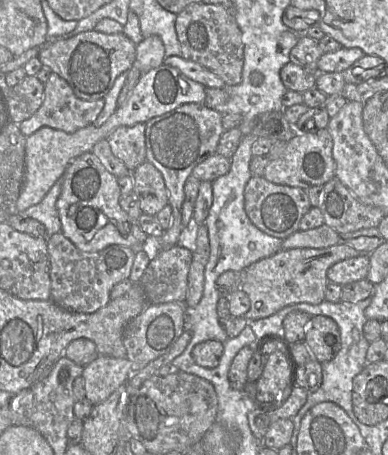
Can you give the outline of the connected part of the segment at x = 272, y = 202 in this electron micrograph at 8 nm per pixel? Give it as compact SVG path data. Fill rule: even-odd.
M252 176L244 190L244 207L250 221L264 233L285 239L299 230L299 223L312 207L307 190L274 184L263 176Z

